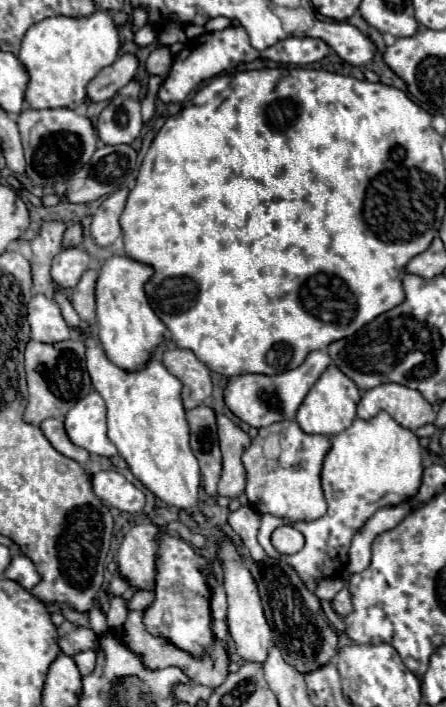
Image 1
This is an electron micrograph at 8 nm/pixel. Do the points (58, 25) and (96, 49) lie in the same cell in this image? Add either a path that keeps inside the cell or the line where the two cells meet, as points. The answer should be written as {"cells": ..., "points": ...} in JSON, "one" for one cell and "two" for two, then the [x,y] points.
{"cells":"one","points":[[93,47]]}

